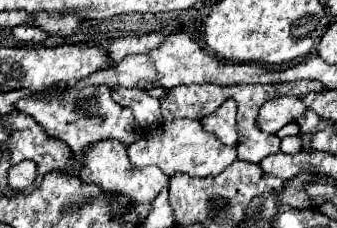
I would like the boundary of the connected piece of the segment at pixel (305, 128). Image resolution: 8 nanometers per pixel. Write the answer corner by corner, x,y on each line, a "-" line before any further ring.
305,110
301,116
297,116
297,118
293,118
291,122
297,122
299,124
299,136
301,136
301,140
303,140
303,150
305,152
315,152
313,148
311,148
311,138
315,136
315,130
317,130
317,124
319,124
319,114
315,114
315,112
311,112
311,110

